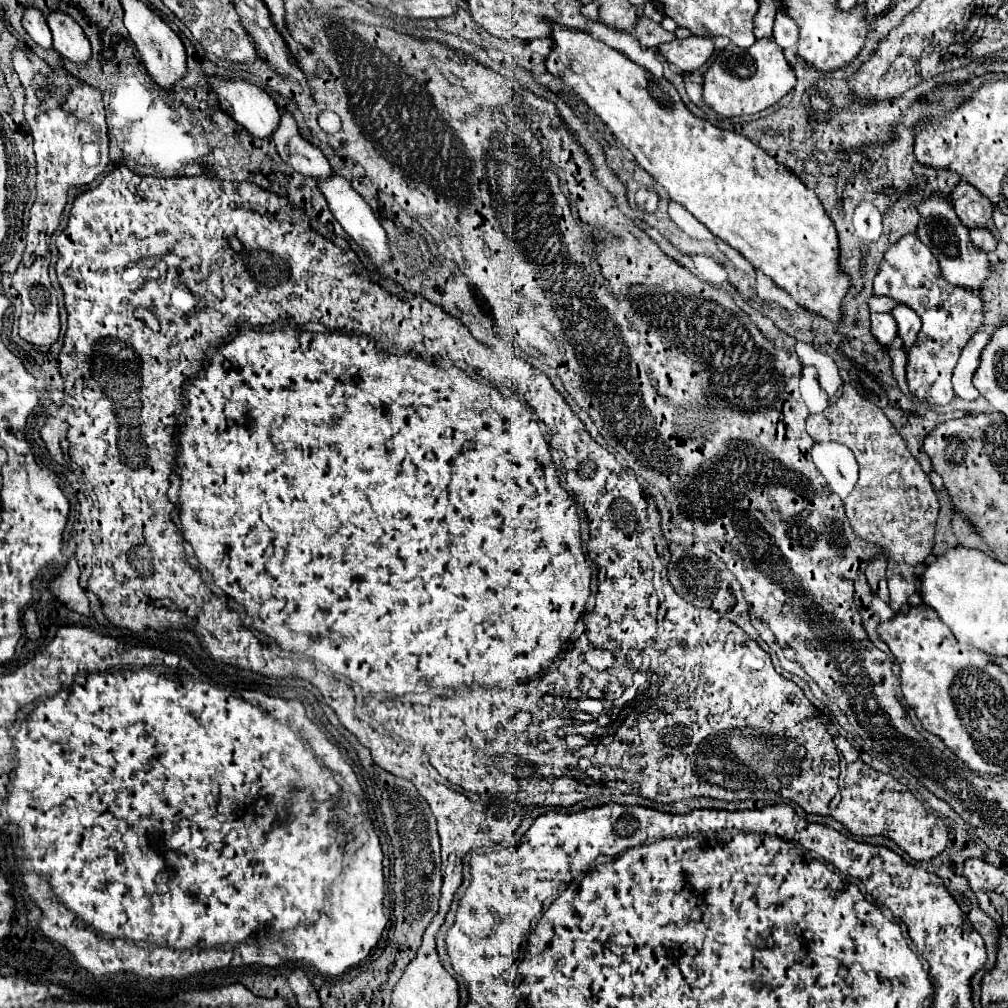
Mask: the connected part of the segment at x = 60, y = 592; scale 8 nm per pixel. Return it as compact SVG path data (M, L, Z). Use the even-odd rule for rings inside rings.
M70 557L60 575L50 583L48 589L56 597L56 601L66 605L68 609L78 611L82 615L90 615L90 605L84 591L78 585L78 577L80 577L80 567L76 565L74 557Z

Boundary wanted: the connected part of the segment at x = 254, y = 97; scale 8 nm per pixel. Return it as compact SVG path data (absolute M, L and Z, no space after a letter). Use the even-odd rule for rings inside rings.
M216 75L214 77L208 77L208 85L216 93L222 109L234 121L238 121L240 125L244 125L244 129L248 129L254 137L260 137L260 139L270 137L274 133L274 129L278 127L278 123L280 123L280 111L278 111L274 99L262 87L252 85L252 83L244 81L244 79L230 81L230 79L220 79Z

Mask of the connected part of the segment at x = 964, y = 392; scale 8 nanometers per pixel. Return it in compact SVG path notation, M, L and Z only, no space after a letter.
M980 331L976 335L972 335L972 339L966 343L966 347L962 349L962 355L960 355L960 361L954 369L954 375L952 375L952 385L954 385L954 393L966 401L974 401L978 399L978 391L976 387L972 385L972 375L978 367L978 361L980 361L980 353L984 349L984 345L990 341L990 333L986 331Z

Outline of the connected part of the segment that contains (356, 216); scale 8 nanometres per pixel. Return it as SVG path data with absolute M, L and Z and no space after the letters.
M332 173L328 179L318 179L318 189L320 193L326 197L328 207L334 215L334 219L346 229L346 233L372 257L376 267L382 267L384 263L390 261L390 249L388 249L388 239L386 239L386 231L382 229L382 225L378 223L378 219L374 217L372 209L368 207L368 203L364 203L364 199L352 189L352 185L348 185L348 181L342 175Z

